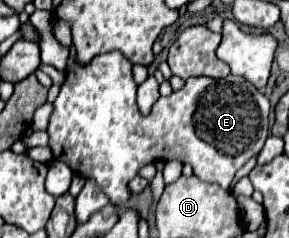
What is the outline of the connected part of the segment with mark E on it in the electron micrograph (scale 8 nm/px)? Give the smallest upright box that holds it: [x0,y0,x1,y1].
[48,51,270,205]

